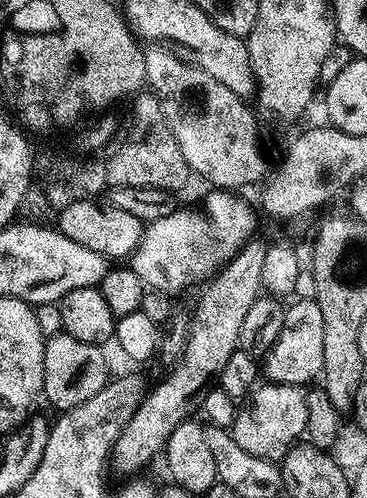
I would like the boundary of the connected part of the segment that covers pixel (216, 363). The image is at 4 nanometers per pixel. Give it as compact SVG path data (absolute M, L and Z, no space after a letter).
M254 238L246 243L202 289L204 292L195 308L179 362L154 389L152 387L146 393L144 402L136 408L131 421L113 443L109 457L112 475L114 472L117 476L133 478L141 474L149 462L164 451L175 427L188 419L193 410L196 411L199 395L211 382L209 380L220 375L227 359L238 349L239 328L243 326L244 315L251 310L262 289L263 258L268 245L259 240Z

